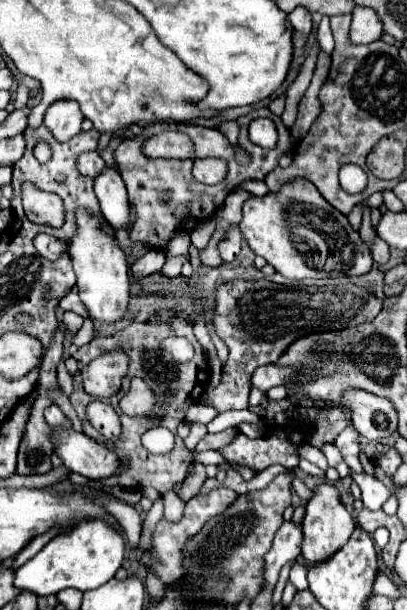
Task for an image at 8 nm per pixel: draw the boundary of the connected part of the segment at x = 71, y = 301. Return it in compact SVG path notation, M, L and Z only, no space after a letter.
M70 291L66 297L62 297L62 299L60 299L60 307L62 307L64 311L74 311L74 313L86 317L84 305L82 305L82 301L80 301L80 297L78 297L76 291Z

